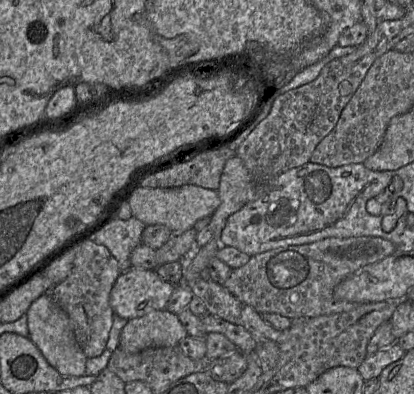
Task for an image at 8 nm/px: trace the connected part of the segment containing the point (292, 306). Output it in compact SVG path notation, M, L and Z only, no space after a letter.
M370 236L331 237L308 244L280 247L251 256L245 265L232 269L223 286L259 314L277 313L294 319L347 312L359 304L334 299L335 287L362 267L396 251L389 240Z

